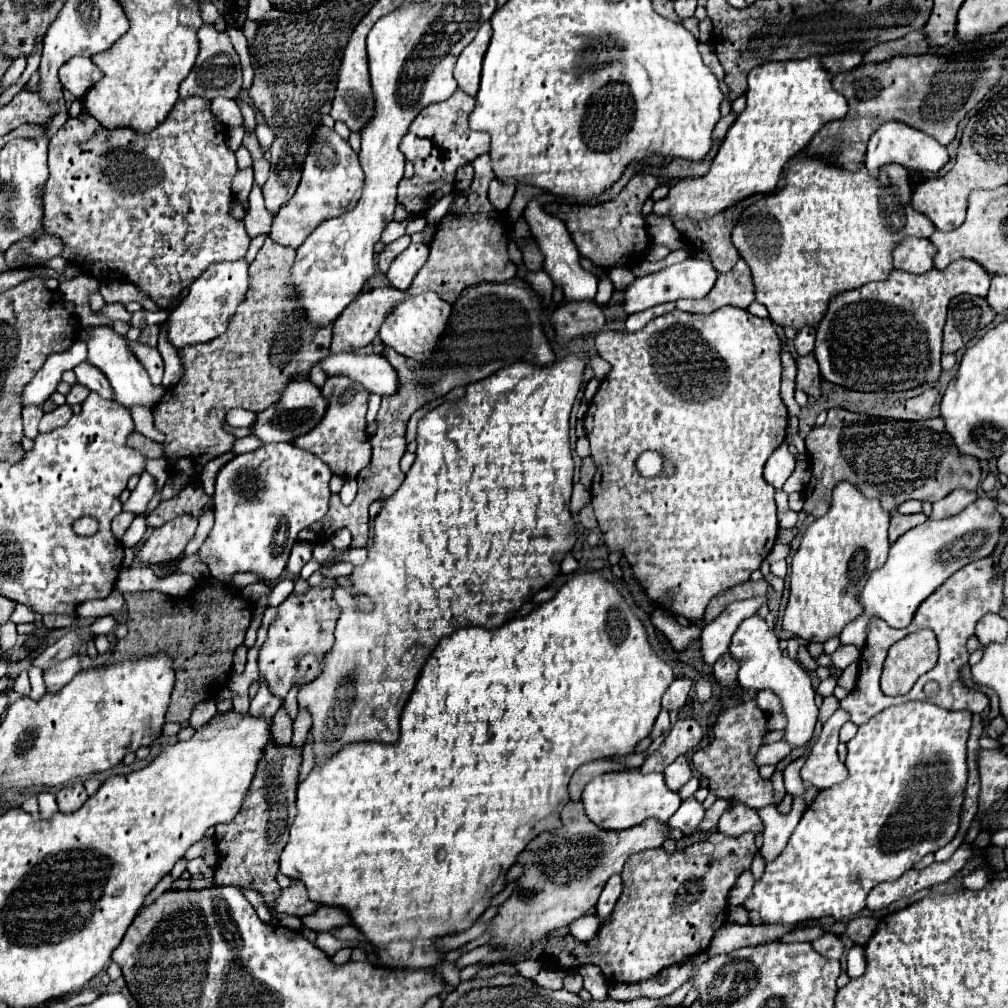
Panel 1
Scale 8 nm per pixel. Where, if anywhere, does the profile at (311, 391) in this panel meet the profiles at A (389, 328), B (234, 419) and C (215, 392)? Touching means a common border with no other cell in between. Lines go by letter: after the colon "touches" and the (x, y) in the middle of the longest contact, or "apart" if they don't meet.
A: apart
B: touches (255, 421)
C: touches (278, 400)

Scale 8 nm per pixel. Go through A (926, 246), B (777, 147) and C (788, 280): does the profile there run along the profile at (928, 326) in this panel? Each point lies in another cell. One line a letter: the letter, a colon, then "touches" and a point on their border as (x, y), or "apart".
A: touches (913, 273)
B: apart
C: touches (850, 290)

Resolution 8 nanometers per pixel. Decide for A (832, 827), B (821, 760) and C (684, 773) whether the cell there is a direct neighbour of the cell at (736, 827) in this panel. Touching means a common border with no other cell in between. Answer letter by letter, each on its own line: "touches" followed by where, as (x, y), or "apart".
A: apart
B: apart
C: apart

